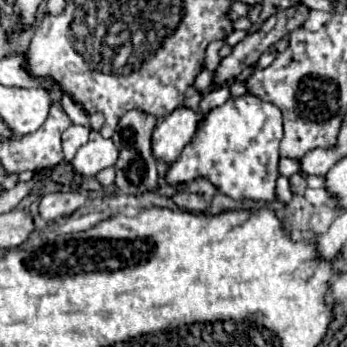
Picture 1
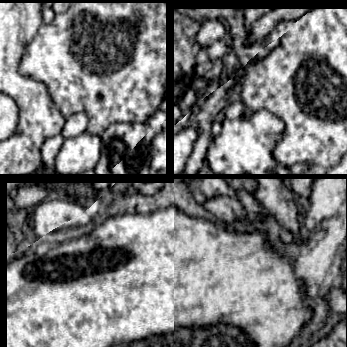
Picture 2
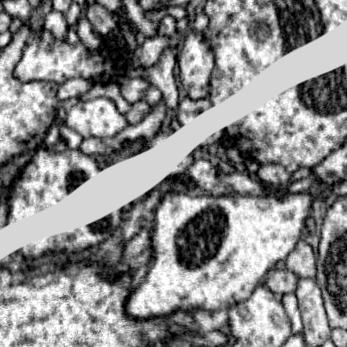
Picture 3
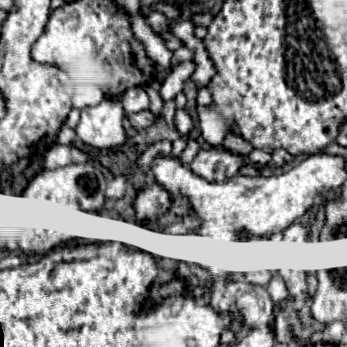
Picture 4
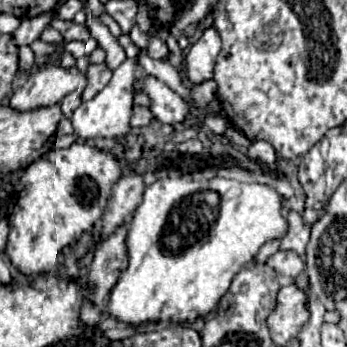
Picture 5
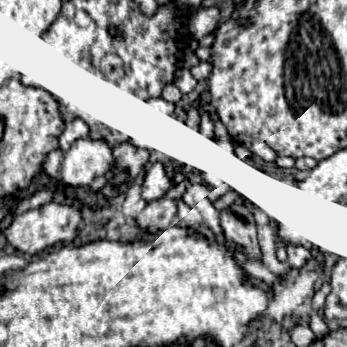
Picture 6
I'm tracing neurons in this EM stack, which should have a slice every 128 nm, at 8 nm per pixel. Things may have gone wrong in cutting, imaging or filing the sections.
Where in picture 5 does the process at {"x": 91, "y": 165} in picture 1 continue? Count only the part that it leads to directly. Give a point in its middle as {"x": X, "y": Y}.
{"x": 108, "y": 113}

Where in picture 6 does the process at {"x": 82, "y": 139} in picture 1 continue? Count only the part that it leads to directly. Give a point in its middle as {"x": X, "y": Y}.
{"x": 52, "y": 165}

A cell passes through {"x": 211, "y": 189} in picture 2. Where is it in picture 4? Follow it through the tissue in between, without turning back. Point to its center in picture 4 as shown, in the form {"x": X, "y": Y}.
{"x": 215, "y": 165}

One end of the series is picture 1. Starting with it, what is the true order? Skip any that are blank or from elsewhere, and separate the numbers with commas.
1, 2, 6, 4, 3, 5

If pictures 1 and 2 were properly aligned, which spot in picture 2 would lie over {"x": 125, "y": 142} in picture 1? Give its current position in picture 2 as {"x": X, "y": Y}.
{"x": 110, "y": 148}

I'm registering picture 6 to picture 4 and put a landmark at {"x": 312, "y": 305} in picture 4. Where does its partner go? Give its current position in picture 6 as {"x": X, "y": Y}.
{"x": 319, "y": 302}

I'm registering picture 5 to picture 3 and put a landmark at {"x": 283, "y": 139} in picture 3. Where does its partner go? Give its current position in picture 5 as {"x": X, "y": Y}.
{"x": 280, "y": 124}

